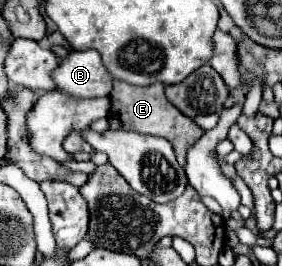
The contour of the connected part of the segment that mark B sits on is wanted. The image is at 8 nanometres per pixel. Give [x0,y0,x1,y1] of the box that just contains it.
[53,50,113,98]

